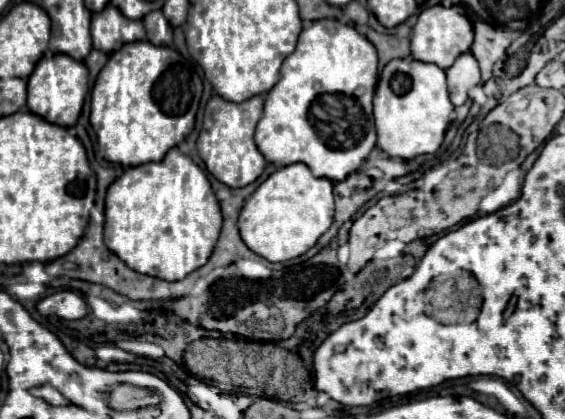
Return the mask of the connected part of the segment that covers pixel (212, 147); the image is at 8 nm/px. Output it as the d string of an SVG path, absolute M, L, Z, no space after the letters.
M214 96L206 104L204 128L198 134L196 148L208 172L232 188L252 184L266 168L266 160L254 144L254 130L262 116L262 104L264 104L262 96L252 96L250 100L244 100L240 104Z

